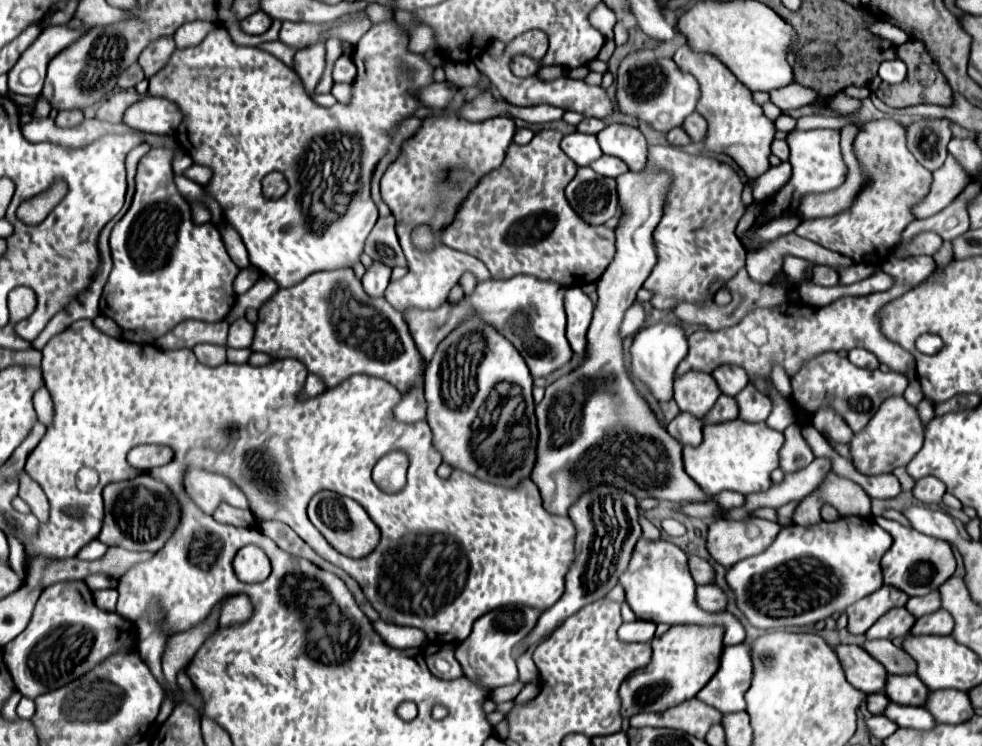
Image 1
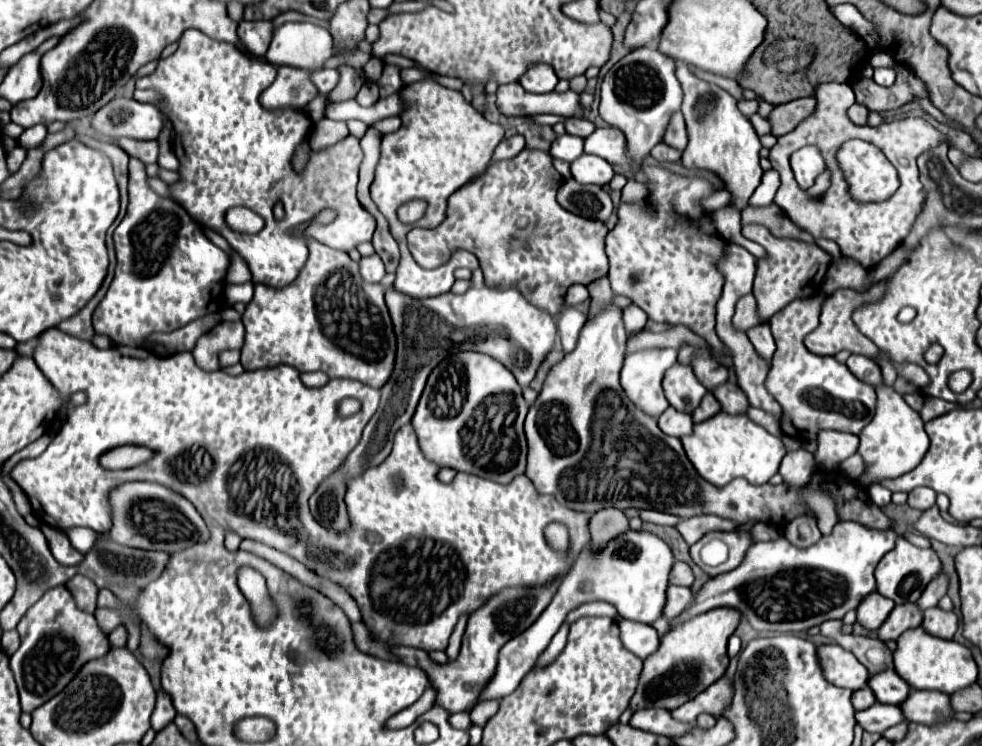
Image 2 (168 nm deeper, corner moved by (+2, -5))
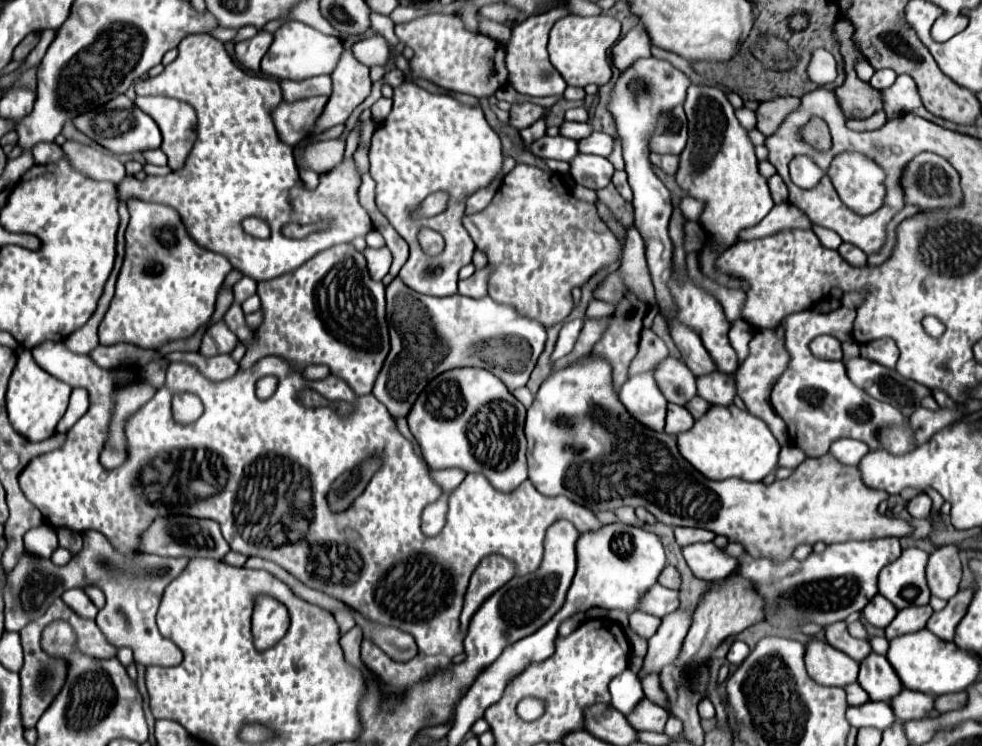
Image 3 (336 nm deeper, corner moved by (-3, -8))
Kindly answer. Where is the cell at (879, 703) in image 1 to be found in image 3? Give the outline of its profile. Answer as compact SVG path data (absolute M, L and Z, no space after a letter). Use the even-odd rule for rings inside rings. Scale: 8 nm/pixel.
M853 682L851 686L847 686L845 692L847 692L847 704L851 704L851 706L861 706L863 702L869 700L867 692L857 682Z

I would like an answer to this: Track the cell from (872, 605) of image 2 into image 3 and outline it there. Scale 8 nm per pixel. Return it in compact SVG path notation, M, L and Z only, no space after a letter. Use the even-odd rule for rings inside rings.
M877 594L863 610L861 610L863 618L867 622L871 622L873 626L879 626L879 628L885 628L897 614L897 608L881 594Z

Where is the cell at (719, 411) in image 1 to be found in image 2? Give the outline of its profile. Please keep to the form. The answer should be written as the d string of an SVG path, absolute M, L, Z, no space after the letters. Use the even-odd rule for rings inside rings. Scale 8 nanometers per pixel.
M706 393L706 395L704 395L704 399L702 399L702 403L700 403L700 407L692 413L692 419L694 419L694 423L702 423L702 421L706 421L706 419L714 417L714 415L716 415L716 413L720 413L720 411L722 411L722 409L720 409L718 399L716 399L714 395Z

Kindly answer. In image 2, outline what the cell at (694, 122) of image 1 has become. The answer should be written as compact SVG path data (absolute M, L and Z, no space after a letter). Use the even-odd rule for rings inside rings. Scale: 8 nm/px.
M674 113L672 115L670 125L668 125L662 141L666 145L670 145L670 147L676 147L676 149L684 149L686 147L686 143L688 143L688 131L686 131L684 117L680 113Z

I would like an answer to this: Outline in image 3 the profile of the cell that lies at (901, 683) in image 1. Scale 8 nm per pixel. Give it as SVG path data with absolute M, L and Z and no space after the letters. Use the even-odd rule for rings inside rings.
M871 652L859 664L857 682L861 684L863 690L867 690L871 700L883 700L883 702L889 702L903 688L899 676L891 668L889 660L881 654L875 654L875 652Z

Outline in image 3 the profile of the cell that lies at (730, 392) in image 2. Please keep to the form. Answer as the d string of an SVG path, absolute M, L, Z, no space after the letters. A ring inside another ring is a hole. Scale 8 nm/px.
M715 370L715 374L707 374L707 378L697 378L697 394L709 404L729 406L735 396L735 380L731 374Z

